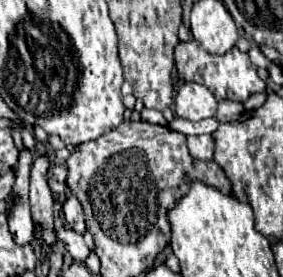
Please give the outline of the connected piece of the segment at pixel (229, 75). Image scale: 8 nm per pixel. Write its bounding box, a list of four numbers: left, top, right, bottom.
[175,41,267,103]

